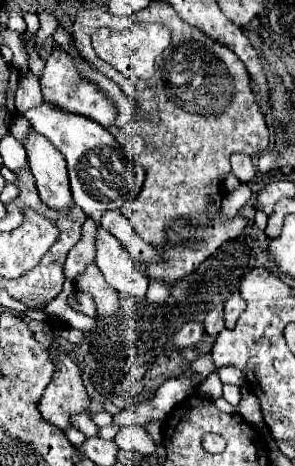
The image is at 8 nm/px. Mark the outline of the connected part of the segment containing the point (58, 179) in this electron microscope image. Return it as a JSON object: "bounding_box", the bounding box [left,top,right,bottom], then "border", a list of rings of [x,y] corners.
{"bounding_box":[23,130,71,212],"border":[[[29,130],[23,146],[27,150],[29,170],[37,182],[41,200],[51,208],[65,212],[71,204],[65,158],[35,130]]]}

